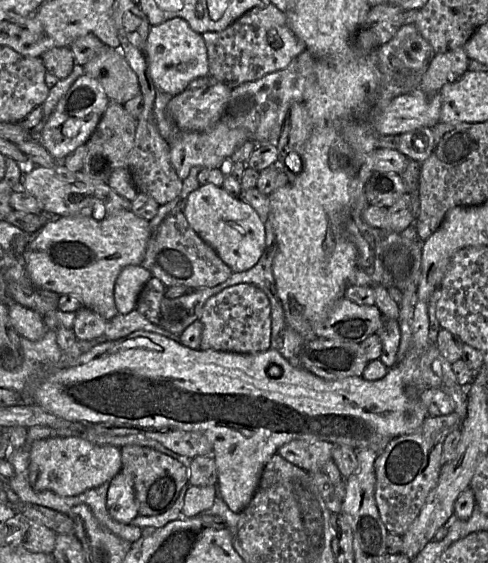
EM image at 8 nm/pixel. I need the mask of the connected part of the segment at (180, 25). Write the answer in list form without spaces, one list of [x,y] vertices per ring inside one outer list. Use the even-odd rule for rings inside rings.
[[[175,17],[162,24],[151,26],[146,53],[154,85],[158,90],[173,96],[187,89],[192,80],[209,75],[205,41],[183,18]]]

